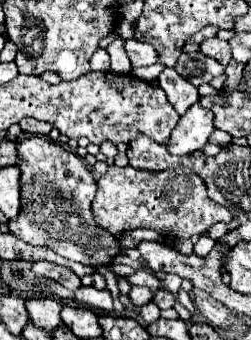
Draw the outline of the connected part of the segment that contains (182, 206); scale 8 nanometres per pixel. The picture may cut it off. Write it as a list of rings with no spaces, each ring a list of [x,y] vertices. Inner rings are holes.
[[[108,166],[106,174],[98,180],[98,192],[92,202],[94,220],[112,236],[132,228],[152,228],[166,238],[190,238],[204,234],[216,222],[230,222],[232,216],[226,208],[212,202],[206,194],[204,180],[190,168],[172,168],[164,172],[136,170],[132,166]]]

